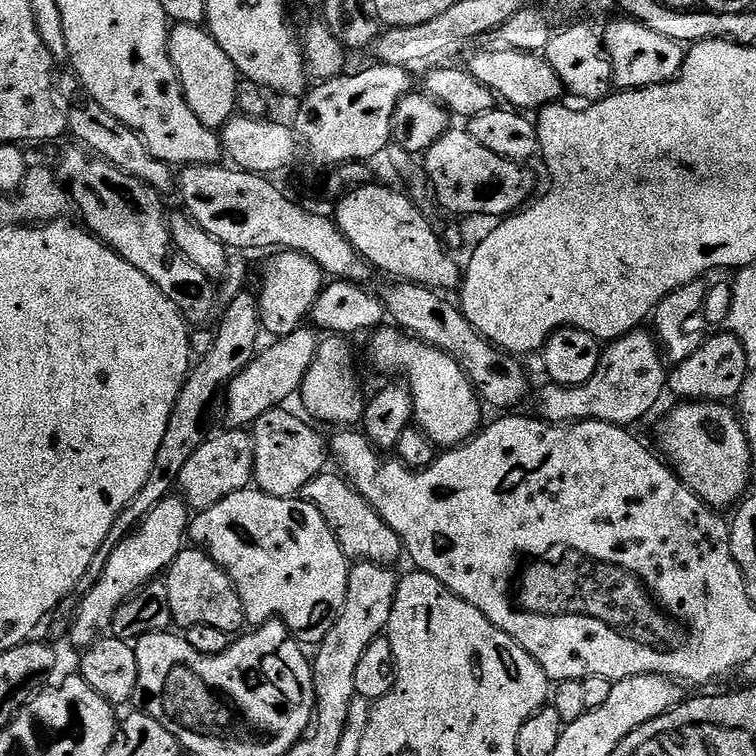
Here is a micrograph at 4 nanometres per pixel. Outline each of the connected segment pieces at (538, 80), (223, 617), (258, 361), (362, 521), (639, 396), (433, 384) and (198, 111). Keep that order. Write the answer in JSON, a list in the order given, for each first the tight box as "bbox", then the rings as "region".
[{"bbox":[466,46,565,110],"region":[[[503,46],[497,49],[497,52],[478,53],[469,64],[466,64],[466,68],[474,74],[474,78],[478,78],[478,82],[482,82],[491,92],[495,92],[505,105],[516,110],[539,110],[548,104],[557,103],[565,95],[564,83],[558,78],[558,74],[554,74],[543,55],[519,52]]]},{"bbox":[166,547,245,634],"region":[[[185,547],[168,568],[166,583],[170,598],[170,614],[177,625],[181,624],[181,629],[214,626],[214,630],[222,630],[229,634],[245,631],[244,603],[236,593],[236,587],[232,585],[226,570],[222,570],[222,566],[218,566],[218,562],[214,562],[214,558],[210,558],[203,548]]]},{"bbox":[226,326,318,430],"region":[[[302,326],[294,334],[277,339],[273,344],[276,345],[269,352],[261,351],[256,359],[249,362],[226,389],[228,420],[233,429],[244,430],[255,425],[262,414],[266,414],[271,408],[281,407],[288,402],[284,400],[291,396],[293,399],[299,393],[300,383],[306,378],[316,357],[318,336],[311,327]]]},{"bbox":[303,470,405,565],"region":[[[325,470],[319,476],[315,476],[304,488],[303,499],[310,501],[320,511],[322,518],[326,518],[345,556],[356,562],[395,565],[395,560],[405,555],[404,543],[400,541],[398,534],[394,534],[394,530],[390,530],[390,526],[386,526],[384,519],[365,502],[363,496],[347,479],[333,472]]]},{"bbox":[539,331,670,426],"region":[[[651,331],[627,332],[621,340],[613,340],[603,349],[600,365],[588,384],[563,388],[560,384],[545,383],[540,392],[539,419],[558,425],[582,420],[601,420],[607,424],[633,426],[666,392],[670,384],[669,369],[664,369],[666,356]]]},{"bbox":[371,331,482,450],"region":[[[377,331],[371,337],[372,348],[376,351],[376,364],[380,368],[389,368],[392,372],[401,372],[405,376],[401,377],[412,391],[412,410],[420,431],[427,434],[433,444],[444,450],[468,443],[481,431],[482,401],[462,366],[458,366],[458,362],[454,362],[454,358],[450,358],[444,352],[423,344],[421,340],[403,331],[384,331]]]},{"bbox":[168,24,238,129],"region":[[[177,24],[168,34],[168,57],[180,77],[184,99],[207,128],[223,129],[238,112],[238,73],[212,33],[199,24]]]}]

